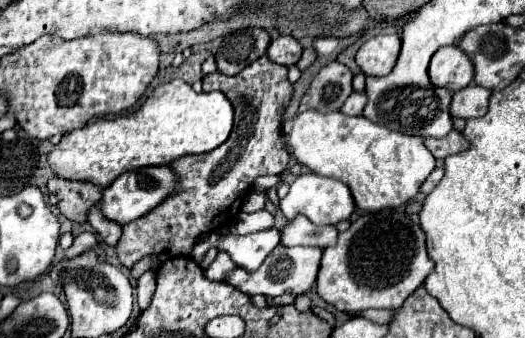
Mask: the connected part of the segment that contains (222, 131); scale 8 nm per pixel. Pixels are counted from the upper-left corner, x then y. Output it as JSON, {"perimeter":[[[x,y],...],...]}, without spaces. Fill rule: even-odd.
{"perimeter":[[[185,80],[159,84],[143,106],[129,116],[101,118],[69,132],[49,154],[49,164],[59,178],[91,182],[107,188],[119,174],[143,166],[171,164],[185,154],[203,154],[221,146],[233,128],[233,108],[223,92],[197,94]]]}

